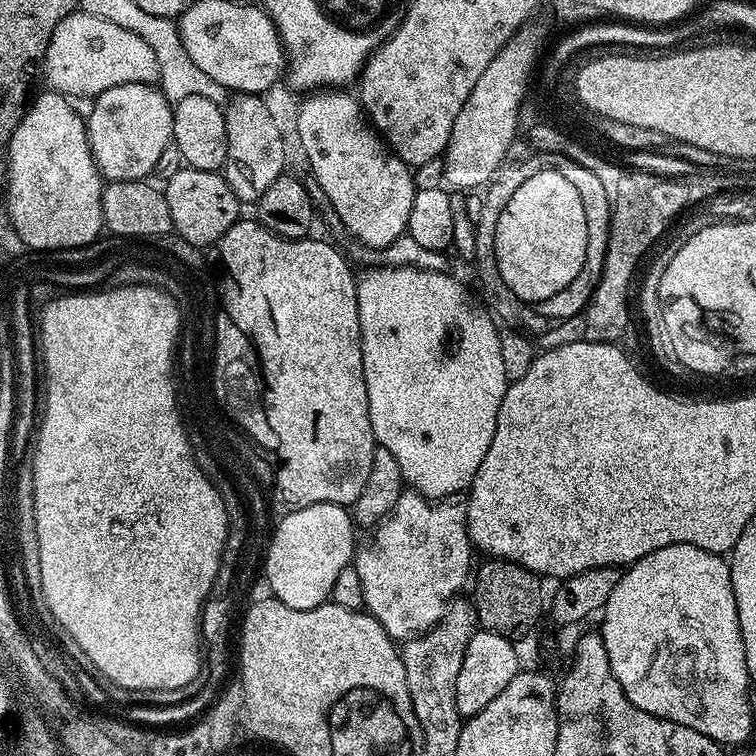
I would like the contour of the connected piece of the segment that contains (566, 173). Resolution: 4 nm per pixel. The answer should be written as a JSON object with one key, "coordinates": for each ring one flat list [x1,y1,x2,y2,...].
{"coordinates":[[539,151,535,154,525,155,523,159,524,172,538,174,536,168,542,168,543,170,554,170,557,174,563,174,563,176,578,189,578,194,582,198,582,206,586,210,586,230,588,231,586,262,582,262,582,270,578,274,578,278,574,278,574,282,570,282,570,286,558,290,558,294,541,300,538,304,538,311,547,318,549,322,572,320,575,316,577,319,577,317,583,313,584,309,588,307,590,298,598,286,600,275,604,269,604,259,606,258,606,250,608,249,610,214,612,213,610,210,610,202,606,196,605,188,602,187,602,182,598,182,598,177,580,165,578,161,572,161,561,153]]}

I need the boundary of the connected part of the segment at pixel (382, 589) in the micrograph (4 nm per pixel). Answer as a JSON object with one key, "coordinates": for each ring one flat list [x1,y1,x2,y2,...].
{"coordinates":[[405,490,401,492,398,502,394,506,394,510,375,525,374,531,376,531,376,533,373,534,372,541,370,541,364,549,361,547,359,551,355,553,354,566,358,570,358,578,362,578,364,608,368,615,375,618,376,621,392,635,393,640,397,642,407,642,414,636,422,636,428,633,435,624,440,623,444,613,448,610,448,605,463,593,460,591,463,590,464,583,466,583,467,580,469,583,470,573,473,571,472,556,474,557,474,549,472,547,472,540,468,536,468,505,461,501,459,504,458,501,459,499,456,498,440,498,435,500,421,496,420,493,415,490]]}

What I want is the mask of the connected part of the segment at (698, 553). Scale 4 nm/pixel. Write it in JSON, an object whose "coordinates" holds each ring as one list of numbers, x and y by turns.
{"coordinates":[[689,544,662,546,662,550,646,554,620,572,614,594,610,594,602,609,603,616,598,631,606,646,606,658,610,658,610,670,638,710,678,726,690,726,690,730,706,734,706,738,721,746,749,743,752,700,748,697,746,650,732,589,732,569,723,555]]}

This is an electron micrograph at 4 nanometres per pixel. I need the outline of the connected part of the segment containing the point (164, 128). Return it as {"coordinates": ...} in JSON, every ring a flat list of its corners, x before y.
{"coordinates":[[123,84,106,90,91,101,92,109,86,112,88,145,101,177,105,181,144,180,156,171,158,157,162,150,172,143,173,105,160,93,159,87,151,84]]}

